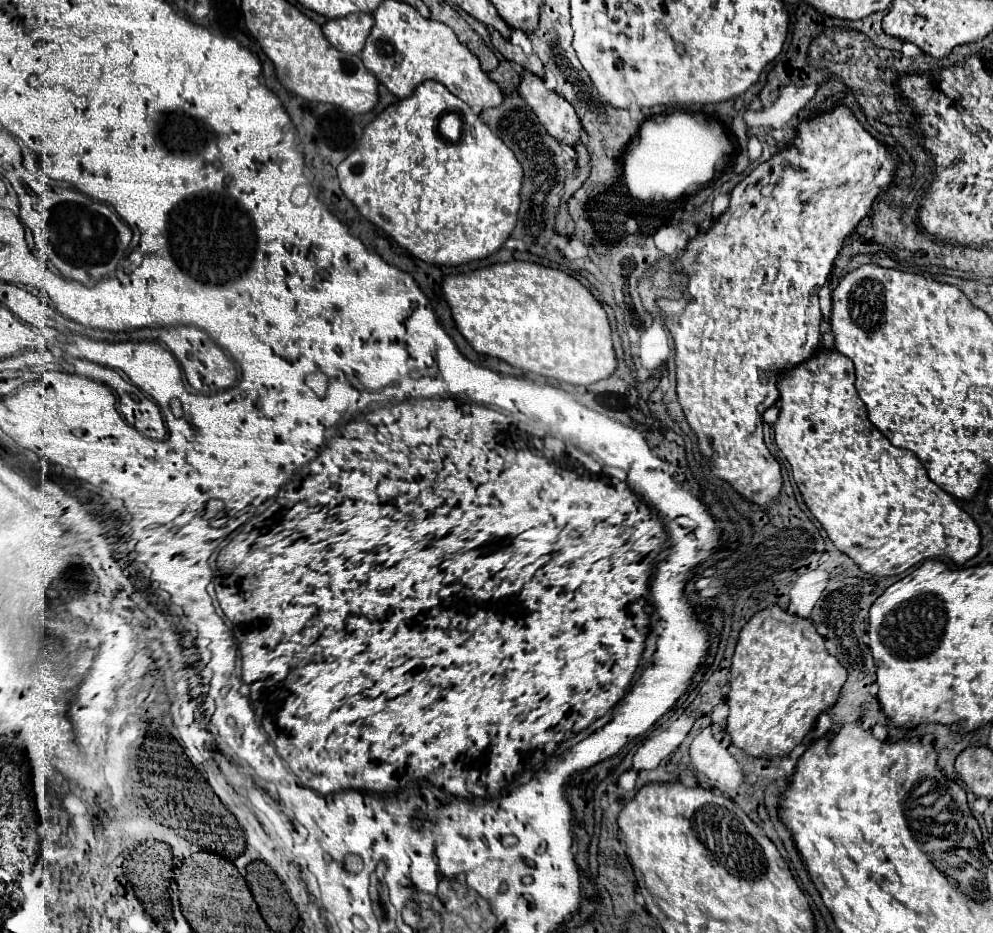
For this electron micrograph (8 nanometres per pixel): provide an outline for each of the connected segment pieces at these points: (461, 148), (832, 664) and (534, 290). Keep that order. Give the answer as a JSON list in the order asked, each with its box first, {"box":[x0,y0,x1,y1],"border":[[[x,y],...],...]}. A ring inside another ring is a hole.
[{"box":[337,81,521,265],"border":[[[423,81],[413,95],[389,105],[365,129],[359,145],[337,167],[341,191],[359,213],[389,233],[403,249],[417,259],[439,265],[461,265],[495,253],[511,235],[517,221],[521,165],[513,151],[479,119],[479,115],[449,93],[437,81]],[[451,111],[461,115],[463,129],[457,143],[445,141],[439,133],[439,119]]]},{"box":[727,605,847,759],"border":[[[779,605],[755,613],[745,623],[733,653],[727,695],[727,733],[739,749],[767,759],[787,755],[805,739],[815,719],[837,701],[847,673],[823,643],[809,619],[791,615]]]},{"box":[441,261,617,385],"border":[[[527,261],[495,263],[469,273],[443,277],[441,291],[451,307],[457,329],[477,353],[503,359],[525,373],[539,373],[571,385],[597,383],[607,379],[617,367],[607,313],[575,277],[561,269]]]}]

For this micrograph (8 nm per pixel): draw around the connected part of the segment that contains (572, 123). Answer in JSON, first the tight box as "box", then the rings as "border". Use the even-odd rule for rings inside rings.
{"box":[517,71,581,147],"border":[[[523,71],[517,93],[535,111],[549,135],[557,137],[557,141],[567,143],[571,147],[579,141],[581,123],[573,105],[559,93],[547,89],[541,77]]]}

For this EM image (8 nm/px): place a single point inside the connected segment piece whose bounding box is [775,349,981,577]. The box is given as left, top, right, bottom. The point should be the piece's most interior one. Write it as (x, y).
(876, 502)

